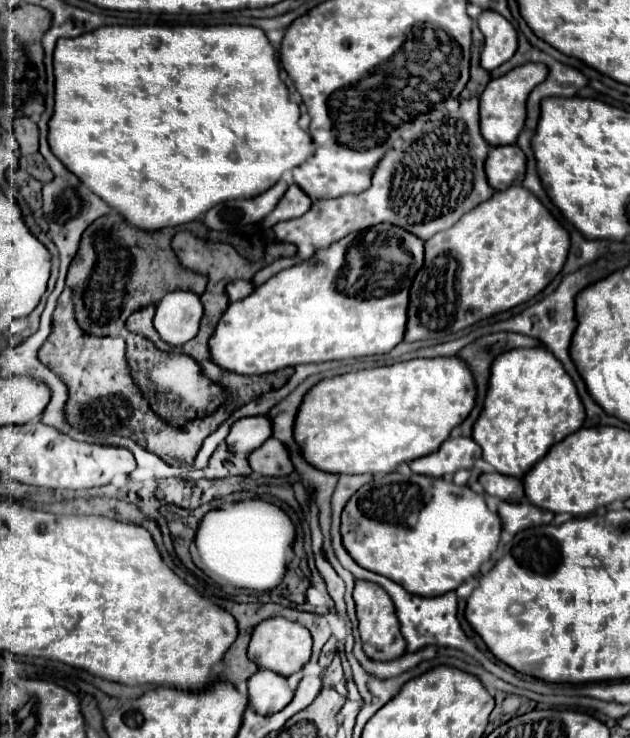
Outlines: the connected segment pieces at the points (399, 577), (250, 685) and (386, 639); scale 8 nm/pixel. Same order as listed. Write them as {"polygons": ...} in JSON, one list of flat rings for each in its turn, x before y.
{"polygons":[[[387,473,373,475,373,479,345,503,339,533,345,551,359,567,389,577,411,595,437,597,457,589,491,557,499,543,501,519,497,513,487,509,485,497,471,491,467,485,459,487,451,481,427,475,403,477,399,473]],[[259,669,255,675,251,675,247,679,247,689,249,689,249,707,259,715,279,713,293,699,287,679,267,669]],[[357,581,353,599,355,599,355,605,357,605,359,635,361,635,363,651,367,653,367,657,373,659,373,661,385,663,385,661,395,661,401,655,405,655,407,643,403,643,403,635,399,631,399,621,397,621,397,615,395,615,395,607,393,607,389,595,375,583]]]}

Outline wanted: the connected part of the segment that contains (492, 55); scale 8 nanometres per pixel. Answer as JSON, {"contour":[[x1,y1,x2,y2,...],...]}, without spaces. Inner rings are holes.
{"contour":[[495,11,481,13,479,29,485,39,481,51,481,67,485,71,493,71,513,57,517,49,517,33,513,25,501,15,495,15]]}

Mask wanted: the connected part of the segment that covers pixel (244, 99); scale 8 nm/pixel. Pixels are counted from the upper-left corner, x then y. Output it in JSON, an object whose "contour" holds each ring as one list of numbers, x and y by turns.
{"contour":[[109,25,109,27,101,27,97,31,91,31,91,33,84,33,75,37,75,39,59,39,57,47,55,47,55,55,53,55,53,75,55,75,55,107,53,107,53,115,49,119,49,135,47,135,47,141,49,141,49,147,53,151,53,155,73,173,81,179,83,185,87,185,95,195,99,195,109,207,113,207,115,211,119,211,125,221,137,229,143,229,143,231,157,231,157,229,163,229,163,227,177,227,177,225,183,225,183,223,189,223,193,219,197,219,199,215,203,215,205,211,209,211,212,207,215,207,217,203,223,203,223,201,229,201,229,199,251,199,255,195,261,195,263,191,271,189,283,173,299,167,311,153,313,145,311,145,311,137,307,131,303,131,297,121,299,121,299,105,291,103,289,101,289,93,287,93,287,87,285,83,279,79,279,67,277,67,277,61,275,61,275,51,273,47,269,45,265,33,257,27,241,27,241,25,219,25,219,27,193,27,193,25,177,25,177,27,159,27,159,25,137,25,137,27,125,27,125,25]]}

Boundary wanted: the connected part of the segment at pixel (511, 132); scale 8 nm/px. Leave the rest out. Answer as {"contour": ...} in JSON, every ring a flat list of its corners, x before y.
{"contour":[[527,63,521,67,515,67,507,75,489,81,485,91,481,93,481,113,479,113,479,127,483,139,489,143,489,147,501,147,501,145,513,145,523,129,525,121,525,101,527,95,533,91,535,85,543,83,547,77,547,67,541,63]]}

